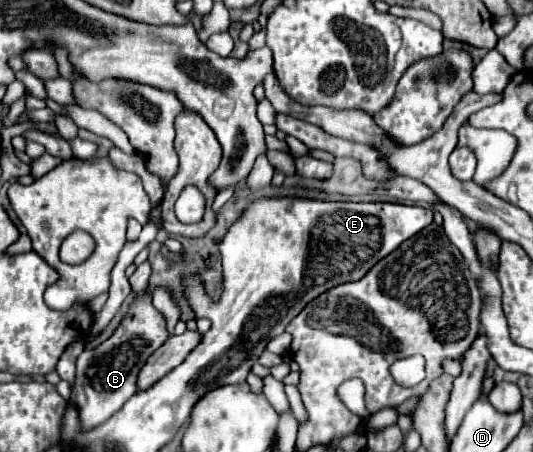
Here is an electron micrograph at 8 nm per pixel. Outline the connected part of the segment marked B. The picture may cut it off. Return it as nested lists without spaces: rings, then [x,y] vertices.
[[[142,263],[137,267],[132,264],[126,269],[127,277],[130,277],[132,293],[136,299],[128,307],[126,317],[120,321],[118,329],[108,337],[104,343],[90,351],[82,351],[76,359],[76,381],[72,385],[70,401],[78,409],[80,427],[90,431],[104,421],[108,421],[134,393],[136,393],[136,377],[146,359],[170,337],[166,329],[164,315],[154,309],[152,297],[148,293],[148,277],[152,273],[150,263]]]

